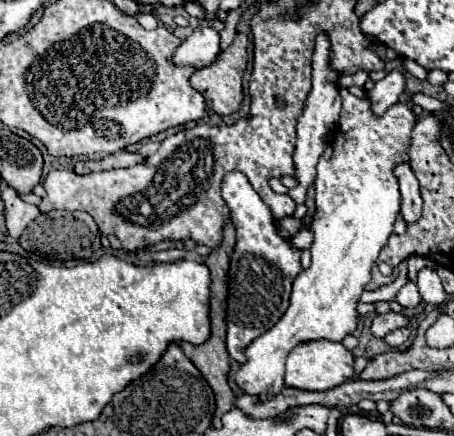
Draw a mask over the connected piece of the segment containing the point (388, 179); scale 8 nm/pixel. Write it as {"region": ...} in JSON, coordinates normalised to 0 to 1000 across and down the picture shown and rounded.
{"region":[[[751,211],[756,220],[756,252],[742,284],[742,298],[703,362],[698,376],[698,408],[694,408],[694,468],[698,486],[681,514],[681,528],[694,537],[694,555],[685,564],[685,610],[667,619],[650,647],[641,670],[641,693],[632,716],[619,734],[557,780],[540,798],[544,830],[518,858],[518,881],[540,899],[557,904],[562,913],[593,913],[593,904],[610,904],[623,894],[623,858],[628,858],[628,821],[632,812],[672,784],[685,780],[725,780],[751,784],[764,766],[786,752],[786,688],[800,670],[800,656],[817,642],[817,615],[852,560],[857,537],[866,532],[866,514],[879,486],[883,445],[874,408],[866,404],[866,381],[874,372],[892,372],[905,298],[914,289],[914,261],[892,239],[866,239],[839,271],[822,266],[808,225],[782,225],[769,211]]]}

